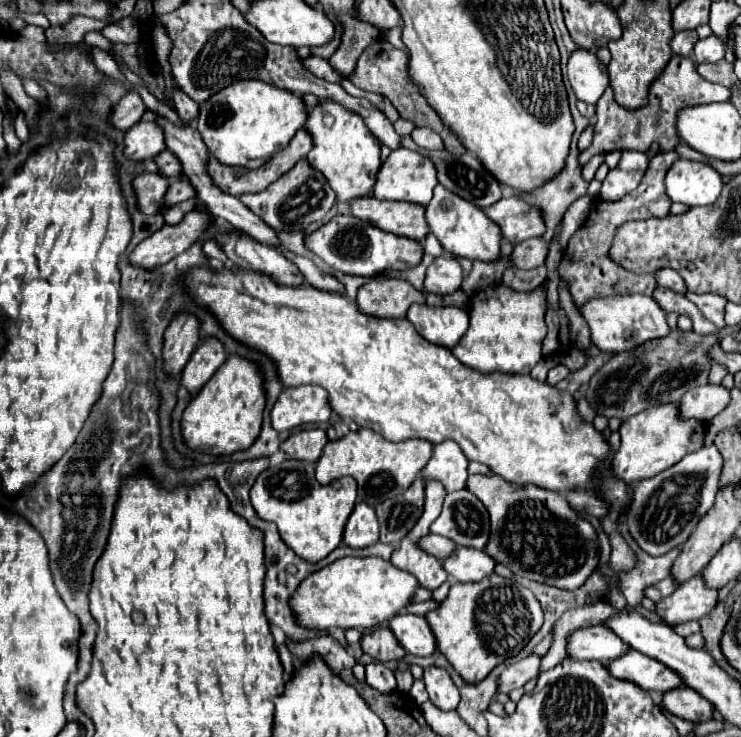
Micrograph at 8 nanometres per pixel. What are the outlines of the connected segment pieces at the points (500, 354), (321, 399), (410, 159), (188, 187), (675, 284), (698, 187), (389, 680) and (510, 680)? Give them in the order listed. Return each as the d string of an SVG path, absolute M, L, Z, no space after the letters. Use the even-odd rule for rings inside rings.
M546 279L532 292L518 292L504 284L480 290L470 300L470 328L466 330L466 336L452 348L454 356L462 364L482 374L530 374L530 370L542 358L548 283Z
M308 384L298 388L284 388L270 416L274 430L284 432L300 424L328 422L332 416L332 408L328 404L326 390Z
M396 148L382 164L378 172L378 180L374 186L374 198L378 200L404 200L426 206L432 200L432 188L438 184L434 162L418 152L408 148Z
M180 178L180 180L172 180L170 182L170 188L166 192L166 206L174 206L178 202L184 202L188 198L194 198L196 196L196 190L194 186L190 184L190 180L186 178Z
M664 268L664 270L660 270L656 276L658 276L658 284L660 284L660 286L666 286L666 288L678 292L678 294L686 294L686 292L688 292L686 282L682 282L682 278L678 276L678 272L674 272L674 270L670 270L670 268Z
M680 158L666 174L666 194L672 202L682 202L686 206L714 204L722 188L722 174L706 162Z
M370 662L370 664L366 664L366 682L368 682L372 688L384 692L384 694L396 690L394 672L392 672L388 666L380 664L380 662Z
M530 654L530 656L526 656L526 658L522 658L520 662L508 666L508 668L500 674L498 690L508 694L508 692L514 690L514 688L522 688L528 680L538 678L538 674L540 674L540 660L542 660L540 656Z

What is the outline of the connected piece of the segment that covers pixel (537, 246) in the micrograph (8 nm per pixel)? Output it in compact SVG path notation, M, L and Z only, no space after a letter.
M530 238L530 240L524 240L520 242L516 248L514 248L514 262L518 268L522 270L532 270L532 268L538 268L546 262L546 256L548 256L548 242L544 238Z

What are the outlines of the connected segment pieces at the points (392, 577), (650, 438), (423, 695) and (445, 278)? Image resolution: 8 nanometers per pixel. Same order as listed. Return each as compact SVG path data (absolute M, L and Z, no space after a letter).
M340 558L310 574L296 590L290 606L306 628L376 628L412 604L418 580L382 558Z
M660 404L656 408L646 408L646 412L638 412L638 416L630 416L630 420L624 420L620 426L620 436L622 444L612 460L612 472L630 484L642 478L652 478L680 462L686 454L700 450L706 440L706 428L704 424L696 424L696 420L678 420L676 404Z
M415 680L409 692L409 696L414 700L417 705L421 705L429 700L428 693L425 689L423 680Z
M438 256L426 270L424 290L430 294L452 294L462 284L462 266L452 256Z

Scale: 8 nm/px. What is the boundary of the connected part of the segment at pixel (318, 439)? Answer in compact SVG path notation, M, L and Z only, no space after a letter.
M302 430L292 434L288 440L282 442L282 448L286 454L290 454L290 458L296 460L310 460L316 462L322 454L324 444L328 442L328 436L324 430Z

